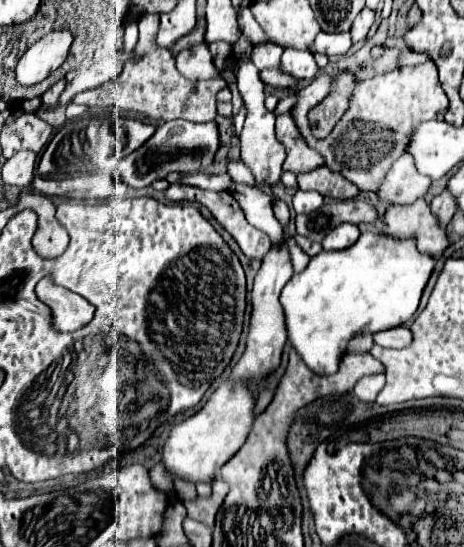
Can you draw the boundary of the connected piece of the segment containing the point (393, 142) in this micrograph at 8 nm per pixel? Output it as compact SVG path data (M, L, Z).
M434 62L404 66L370 80L362 80L354 90L348 112L324 140L316 140L310 134L307 114L330 90L332 77L326 73L318 74L306 88L296 92L296 104L290 108L290 114L306 144L324 156L326 166L346 176L360 190L378 190L390 166L406 152L406 138L410 136L410 130L424 120L444 120L448 110L448 98L438 82L438 68Z

